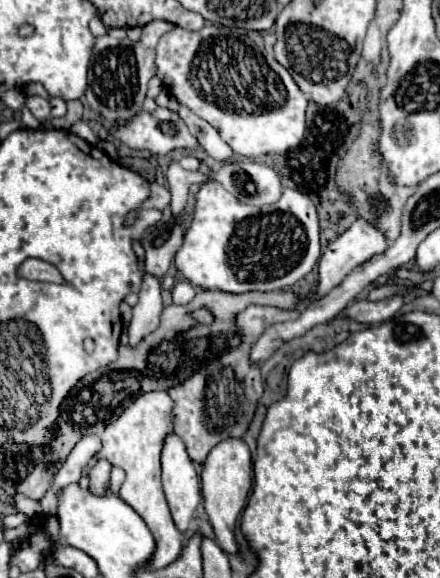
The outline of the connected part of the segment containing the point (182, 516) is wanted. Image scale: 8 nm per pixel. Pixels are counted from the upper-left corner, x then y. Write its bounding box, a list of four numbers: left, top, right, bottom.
[161,434,201,532]

